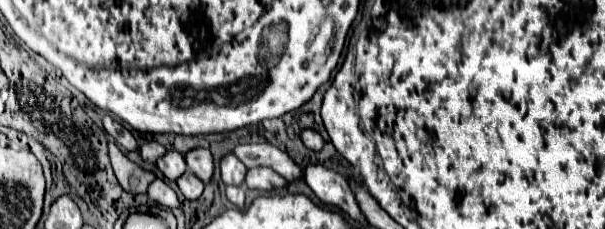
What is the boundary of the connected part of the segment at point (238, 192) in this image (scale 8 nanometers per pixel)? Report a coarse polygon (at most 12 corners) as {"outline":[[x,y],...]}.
{"outline":[[227,185],[227,199],[241,209],[245,189]]}

